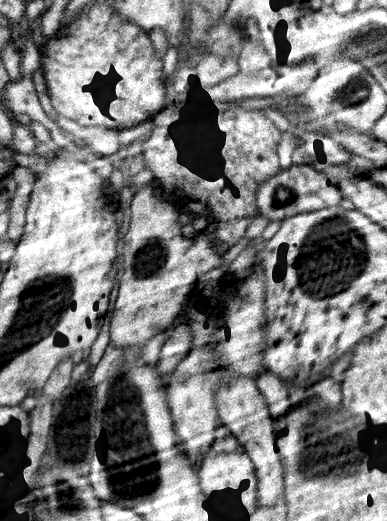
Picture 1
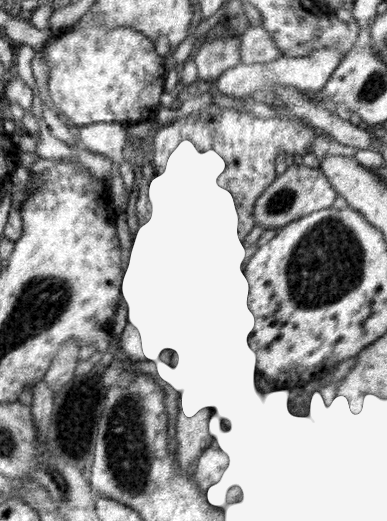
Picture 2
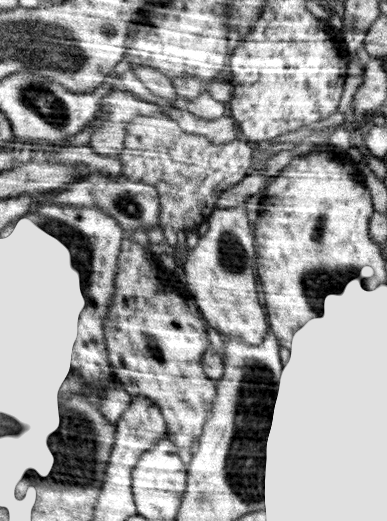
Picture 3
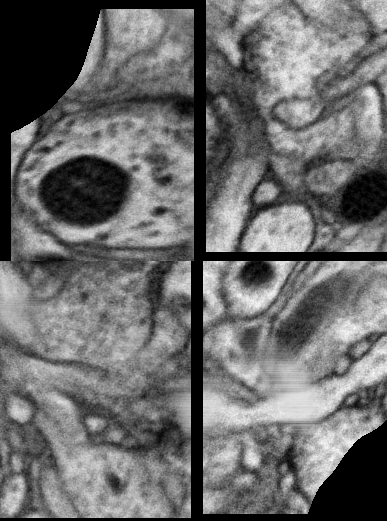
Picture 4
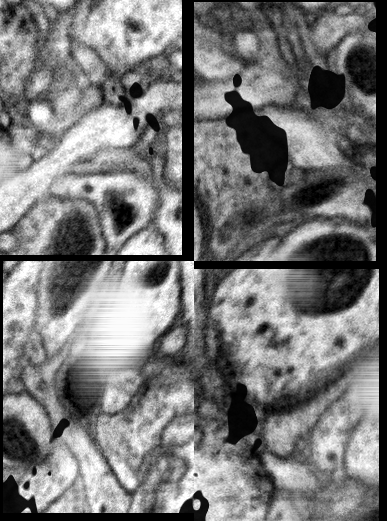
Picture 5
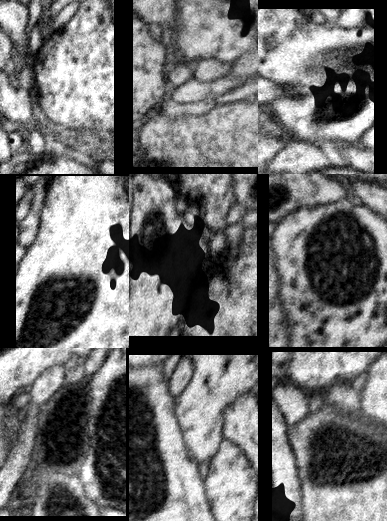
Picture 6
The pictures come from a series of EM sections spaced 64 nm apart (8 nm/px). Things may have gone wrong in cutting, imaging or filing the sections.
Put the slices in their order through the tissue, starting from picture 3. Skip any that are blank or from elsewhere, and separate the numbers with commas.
3, 6, 1, 2, 4, 5

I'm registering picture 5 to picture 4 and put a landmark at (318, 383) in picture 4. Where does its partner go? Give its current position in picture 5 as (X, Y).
(18, 216)

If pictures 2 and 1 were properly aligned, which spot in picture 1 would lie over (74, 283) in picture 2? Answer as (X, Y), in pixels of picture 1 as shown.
(71, 283)

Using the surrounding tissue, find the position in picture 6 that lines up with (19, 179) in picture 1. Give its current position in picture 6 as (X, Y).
(36, 187)

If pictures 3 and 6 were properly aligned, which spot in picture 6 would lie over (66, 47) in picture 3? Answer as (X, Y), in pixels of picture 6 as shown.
(312, 63)

